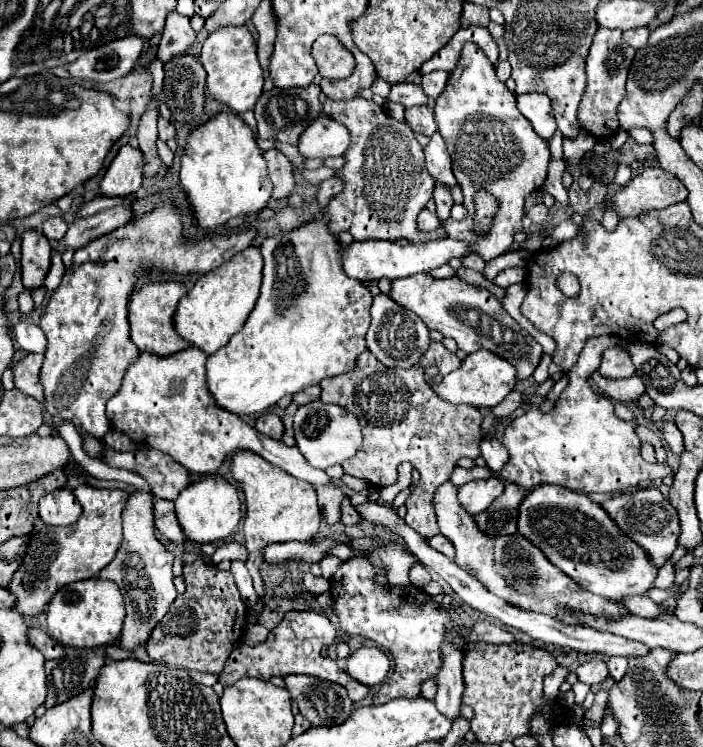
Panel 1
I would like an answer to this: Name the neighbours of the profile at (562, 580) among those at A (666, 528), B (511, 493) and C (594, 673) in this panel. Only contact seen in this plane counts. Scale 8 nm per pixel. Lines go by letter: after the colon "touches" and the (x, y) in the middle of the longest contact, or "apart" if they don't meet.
A: apart
B: touches (488, 533)
C: apart

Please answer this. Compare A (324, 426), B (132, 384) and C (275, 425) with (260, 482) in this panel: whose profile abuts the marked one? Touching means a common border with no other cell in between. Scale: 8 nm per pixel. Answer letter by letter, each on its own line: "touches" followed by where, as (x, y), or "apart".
A: apart
B: touches (275, 465)
C: apart

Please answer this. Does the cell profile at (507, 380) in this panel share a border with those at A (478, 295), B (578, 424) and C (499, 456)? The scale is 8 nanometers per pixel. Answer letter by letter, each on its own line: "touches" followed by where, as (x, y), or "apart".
A: touches (499, 357)
B: apart
C: apart

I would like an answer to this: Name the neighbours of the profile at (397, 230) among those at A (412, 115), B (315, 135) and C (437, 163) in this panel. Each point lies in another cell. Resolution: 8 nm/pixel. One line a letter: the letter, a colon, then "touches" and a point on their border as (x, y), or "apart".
A: touches (410, 127)
B: touches (347, 132)
C: touches (425, 168)

